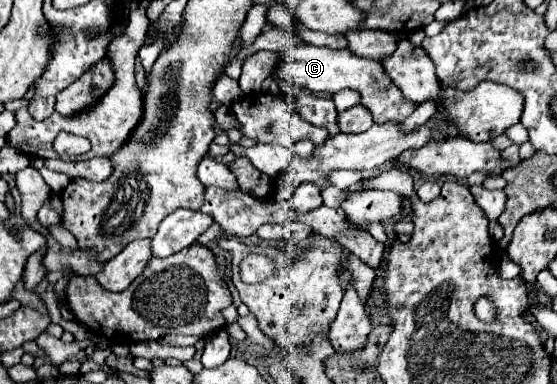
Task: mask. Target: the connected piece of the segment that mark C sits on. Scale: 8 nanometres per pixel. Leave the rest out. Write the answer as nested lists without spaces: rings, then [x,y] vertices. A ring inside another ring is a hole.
[[[300,43],[292,49],[278,51],[278,61],[272,73],[278,73],[282,81],[286,81],[292,87],[302,87],[308,91],[328,91],[338,93],[340,89],[356,89],[362,95],[362,105],[374,115],[374,123],[388,123],[388,121],[404,121],[416,105],[410,101],[404,101],[400,95],[400,89],[392,83],[392,79],[386,75],[384,67],[376,61],[362,59],[352,55],[348,49],[344,51],[332,51],[326,47],[314,47],[308,43]]]

